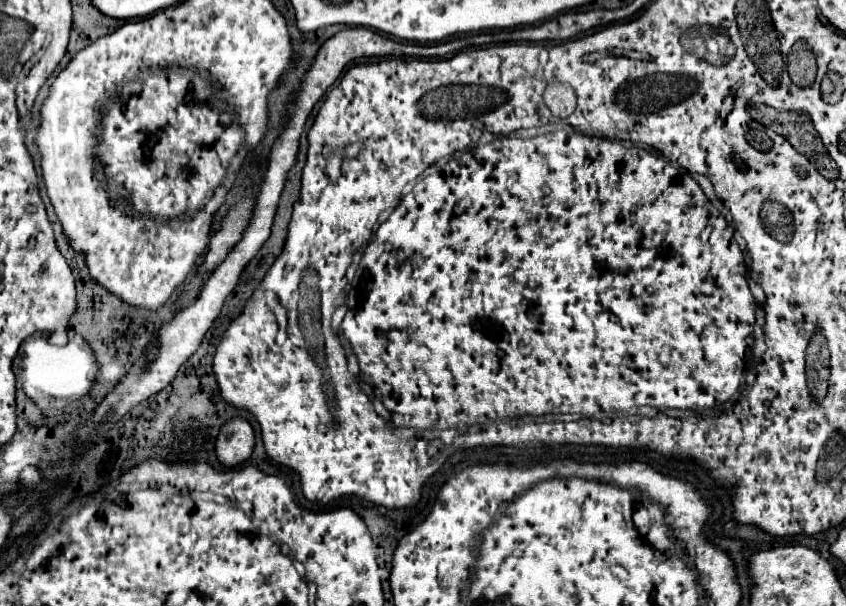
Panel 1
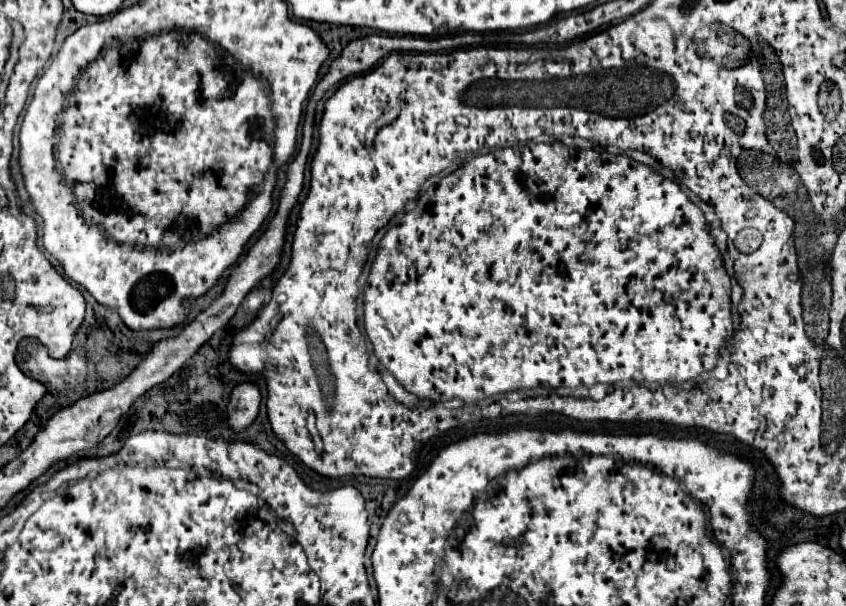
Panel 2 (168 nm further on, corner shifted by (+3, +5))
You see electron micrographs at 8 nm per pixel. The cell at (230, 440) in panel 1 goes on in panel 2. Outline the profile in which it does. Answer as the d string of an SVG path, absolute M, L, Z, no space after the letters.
M238 384L232 390L230 402L228 402L228 426L234 432L246 430L258 416L258 406L260 406L260 390L256 384Z

